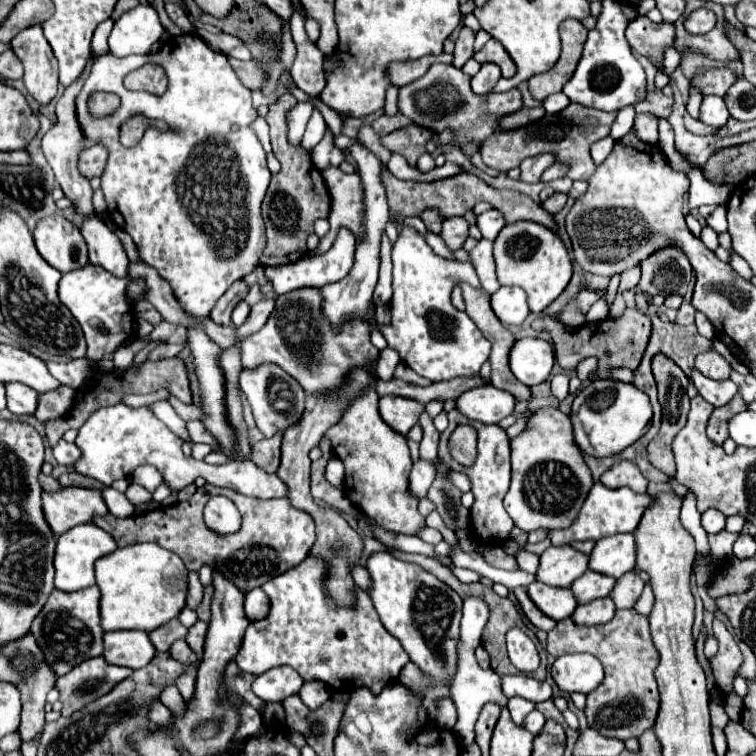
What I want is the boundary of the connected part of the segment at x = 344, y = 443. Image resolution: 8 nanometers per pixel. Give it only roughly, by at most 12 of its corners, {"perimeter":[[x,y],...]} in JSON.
{"perimeter":[[367,385],[327,429],[347,499],[379,527],[425,525],[407,439]]}

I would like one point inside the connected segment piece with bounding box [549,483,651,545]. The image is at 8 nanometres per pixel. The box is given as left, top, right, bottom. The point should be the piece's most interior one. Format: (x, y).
(605, 512)

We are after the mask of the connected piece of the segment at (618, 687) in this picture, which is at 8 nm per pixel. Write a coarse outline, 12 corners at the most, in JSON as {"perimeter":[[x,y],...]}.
{"perimeter":[[647,617],[563,619],[553,657],[589,653],[605,679],[587,693],[591,729],[625,741],[655,725],[659,653]]}

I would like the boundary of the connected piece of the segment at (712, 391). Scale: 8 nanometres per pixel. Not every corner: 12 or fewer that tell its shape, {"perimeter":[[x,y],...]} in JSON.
{"perimeter":[[697,369],[691,381],[699,395],[713,407],[725,405],[737,393],[737,385],[709,381]]}

